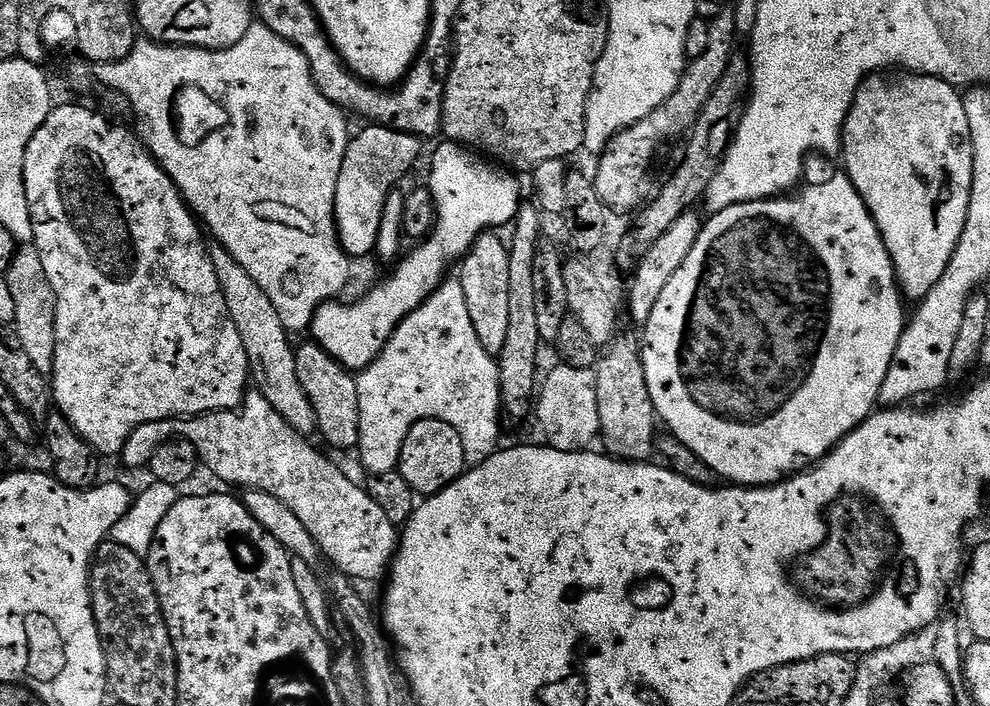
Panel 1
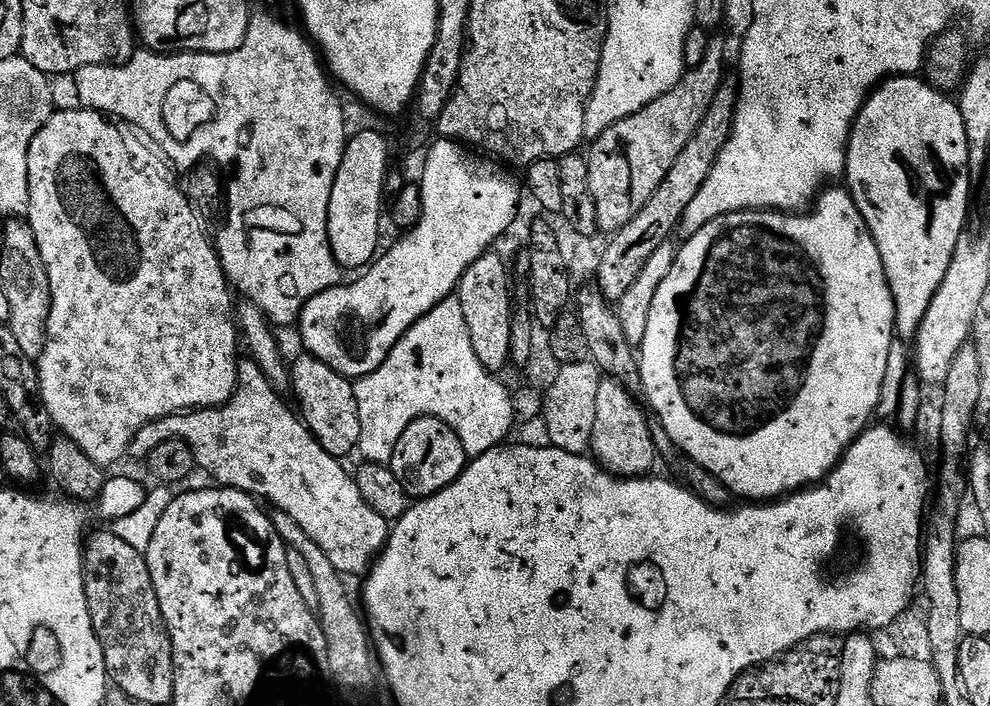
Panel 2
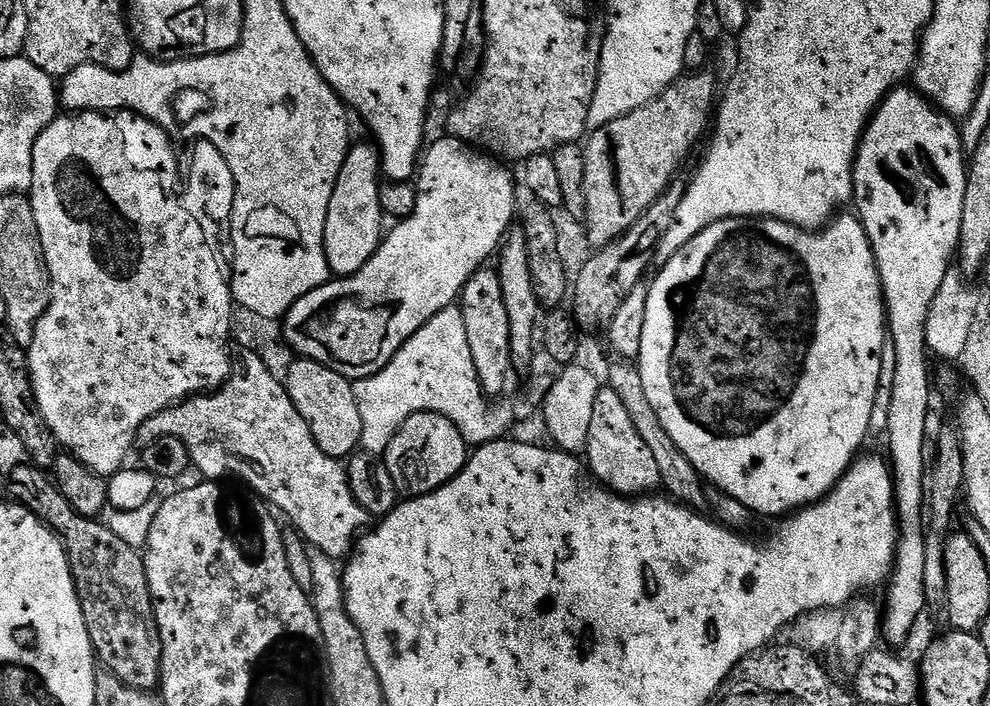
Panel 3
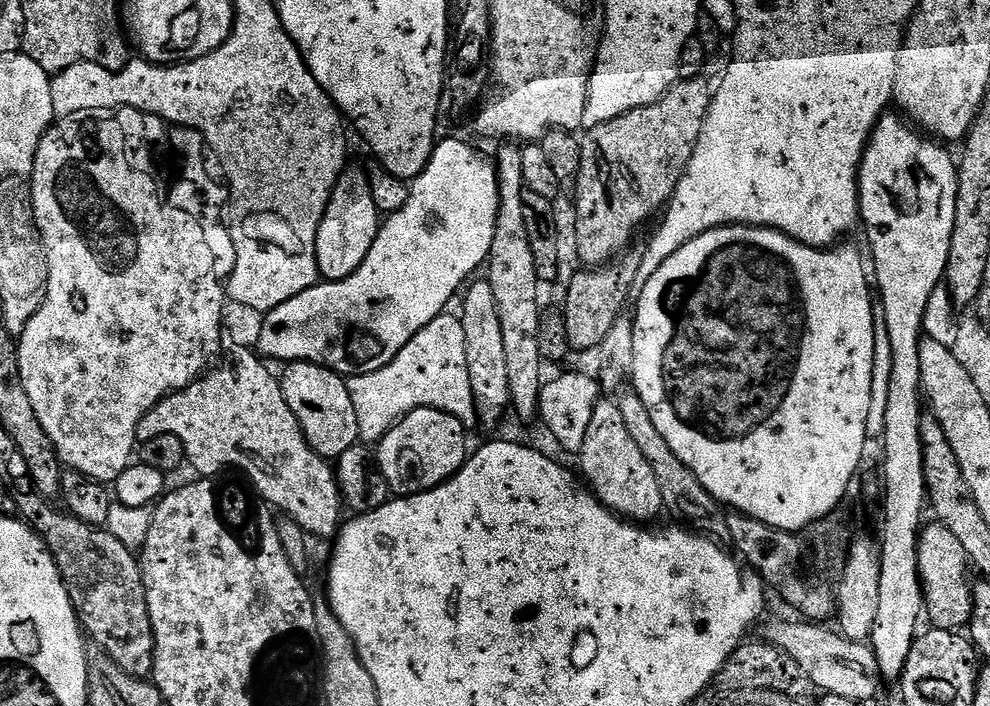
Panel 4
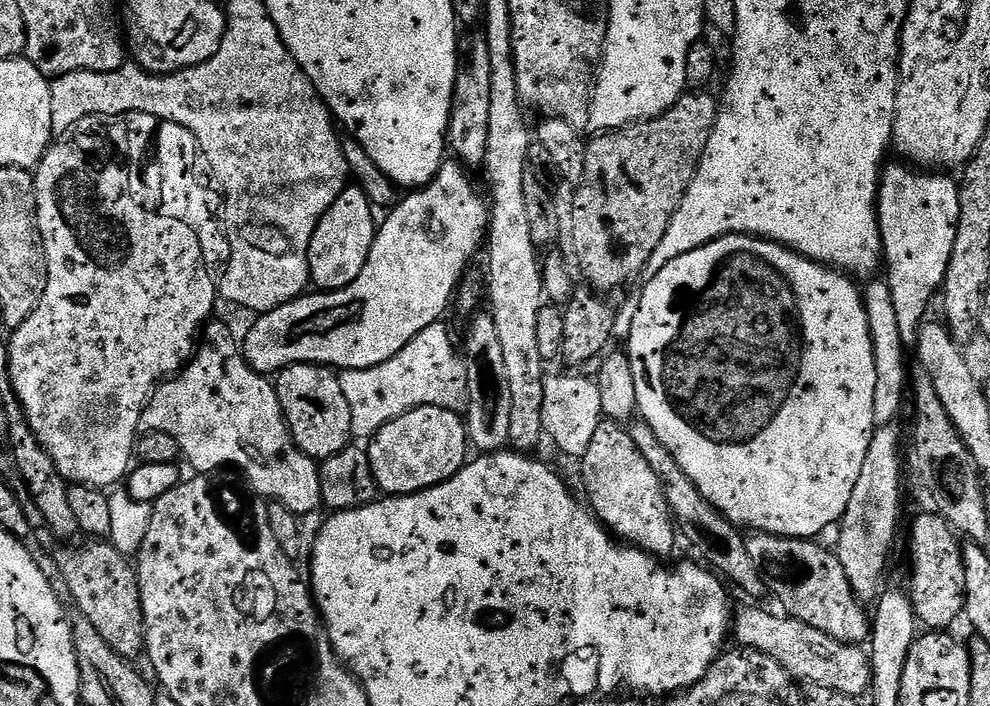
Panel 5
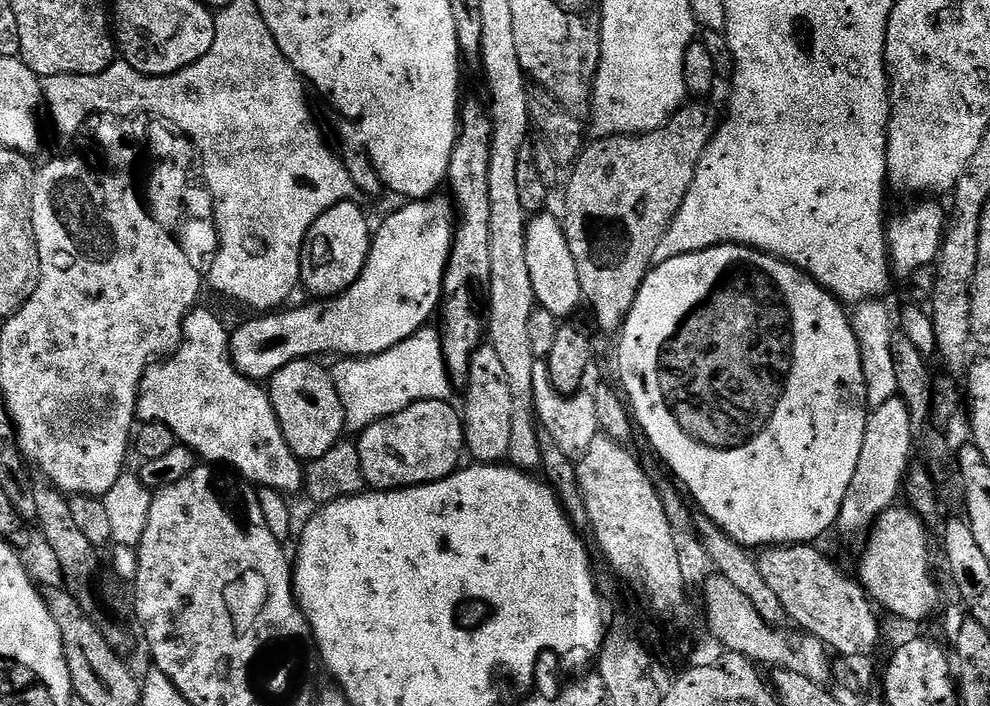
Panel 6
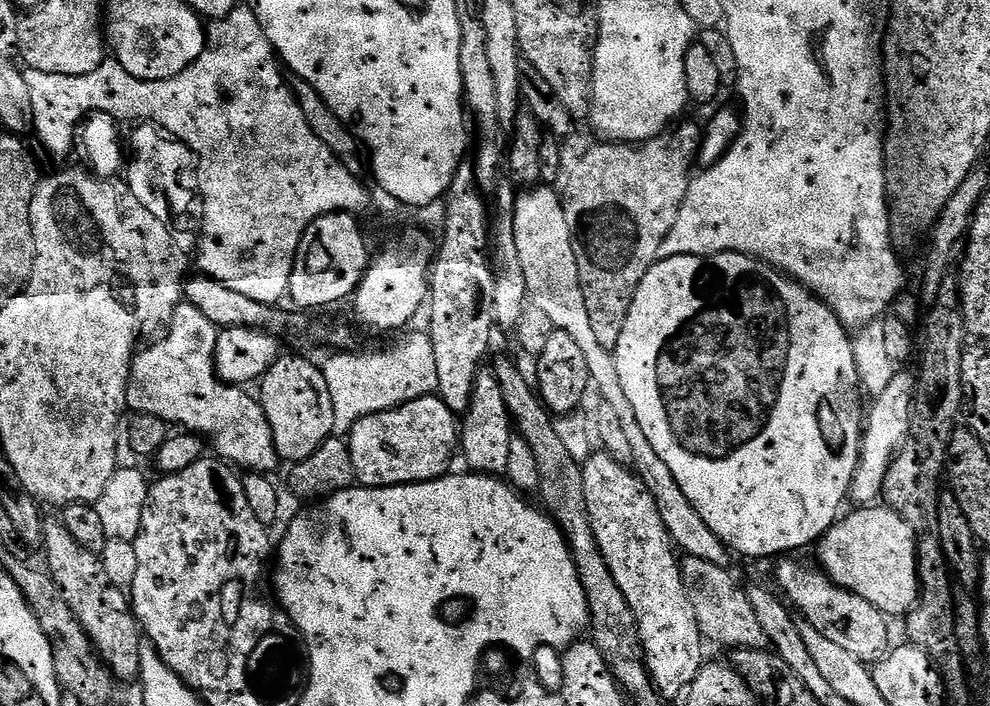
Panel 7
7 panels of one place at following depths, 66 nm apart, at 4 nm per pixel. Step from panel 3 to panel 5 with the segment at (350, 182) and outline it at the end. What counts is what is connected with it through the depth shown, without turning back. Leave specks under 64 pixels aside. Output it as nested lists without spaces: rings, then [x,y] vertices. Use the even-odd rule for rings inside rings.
[[[345,186],[342,194],[334,198],[330,210],[322,214],[316,223],[314,234],[308,247],[308,275],[317,289],[326,292],[337,292],[340,288],[350,286],[362,274],[374,246],[378,216],[371,202],[355,186]]]

